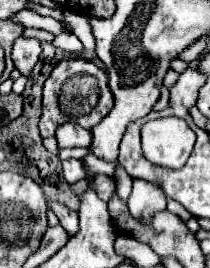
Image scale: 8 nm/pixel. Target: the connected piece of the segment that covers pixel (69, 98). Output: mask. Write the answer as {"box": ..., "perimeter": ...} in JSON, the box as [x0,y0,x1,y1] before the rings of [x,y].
{"box":[39,58,113,138],"perimeter":[[[81,58],[61,60],[51,72],[51,76],[47,78],[43,88],[43,114],[39,120],[41,136],[43,138],[55,136],[59,122],[65,122],[65,120],[77,120],[79,126],[93,128],[99,120],[103,120],[103,116],[107,116],[107,112],[111,110],[111,104],[113,104],[113,96],[109,92],[107,74],[101,68]]]}

